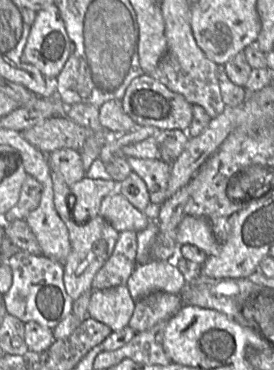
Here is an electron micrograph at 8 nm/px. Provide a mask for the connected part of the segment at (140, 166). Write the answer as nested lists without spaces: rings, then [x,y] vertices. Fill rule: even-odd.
[[[126,157],[129,165],[146,183],[151,203],[162,205],[167,199],[171,165],[160,159]]]

